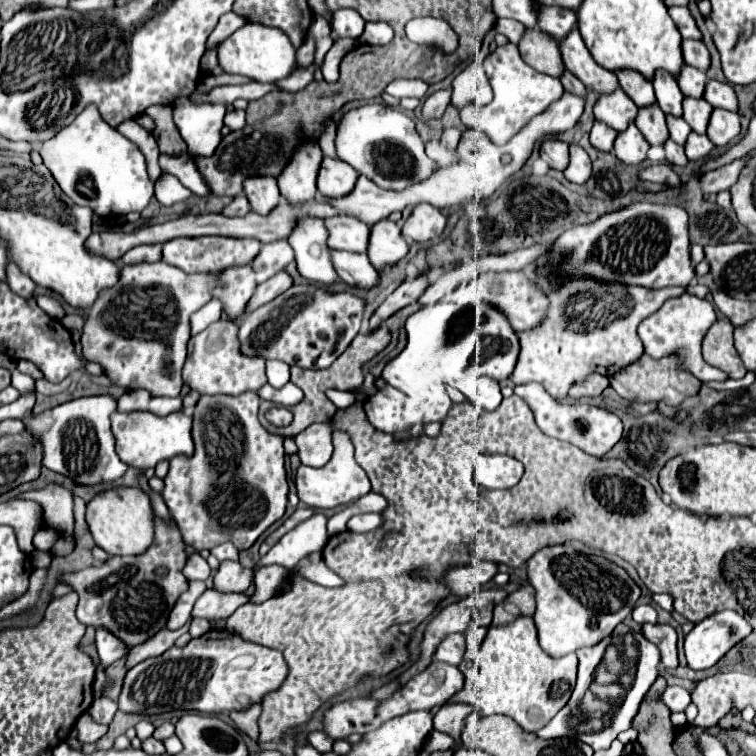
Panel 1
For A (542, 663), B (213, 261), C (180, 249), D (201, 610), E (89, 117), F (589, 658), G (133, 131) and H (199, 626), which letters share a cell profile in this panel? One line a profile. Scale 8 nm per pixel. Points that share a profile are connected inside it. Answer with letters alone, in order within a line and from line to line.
A
B C
D
E
F
G
H

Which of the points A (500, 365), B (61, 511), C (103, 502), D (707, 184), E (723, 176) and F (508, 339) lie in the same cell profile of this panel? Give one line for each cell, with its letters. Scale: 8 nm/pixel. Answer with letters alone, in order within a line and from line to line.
A F
B
C
D E

